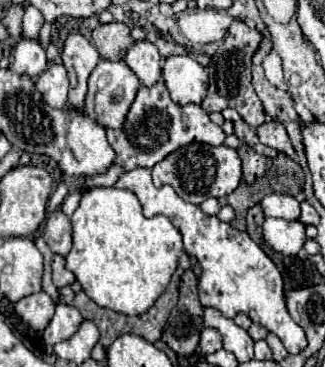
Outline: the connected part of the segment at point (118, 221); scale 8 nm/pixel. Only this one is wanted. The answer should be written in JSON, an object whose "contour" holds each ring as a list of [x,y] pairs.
{"contour":[[[94,188],[82,194],[72,214],[74,246],[66,256],[66,268],[74,272],[86,296],[98,306],[136,316],[146,312],[168,286],[178,258],[184,252],[182,236],[166,216],[146,218],[138,198],[130,190]]]}

